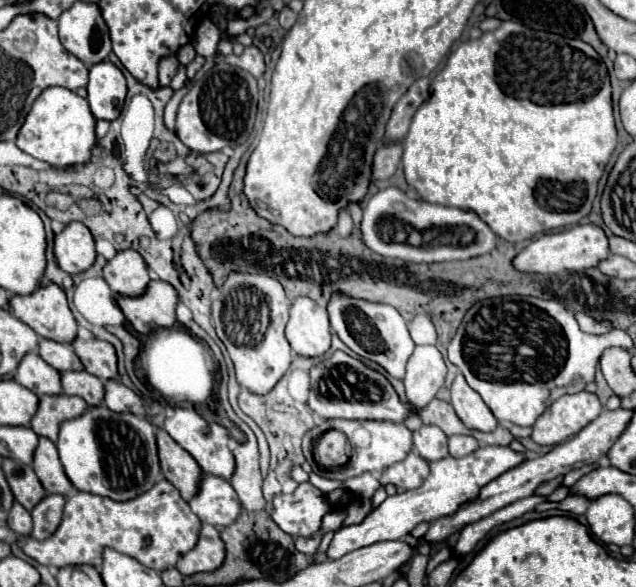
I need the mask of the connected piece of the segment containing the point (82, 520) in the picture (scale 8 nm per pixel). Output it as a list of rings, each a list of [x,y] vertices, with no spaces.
[[[162,479],[150,491],[142,493],[142,497],[134,497],[134,501],[124,503],[110,501],[92,493],[74,493],[66,501],[64,519],[58,525],[56,533],[44,541],[26,537],[22,551],[46,567],[66,567],[82,563],[100,567],[102,549],[112,547],[154,571],[162,571],[174,567],[178,557],[196,545],[198,529],[200,521],[198,517],[194,517],[190,505],[182,501],[180,493],[166,479]]]

